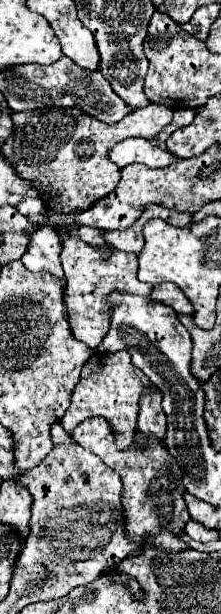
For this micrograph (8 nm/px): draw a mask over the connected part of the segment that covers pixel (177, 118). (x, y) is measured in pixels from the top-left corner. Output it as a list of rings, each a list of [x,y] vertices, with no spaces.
[[[177,110],[177,112],[173,114],[171,124],[169,124],[167,128],[163,128],[163,132],[159,132],[159,134],[155,136],[155,140],[157,140],[157,142],[165,142],[179,126],[187,126],[187,124],[191,124],[191,122],[193,122],[193,112],[191,112],[191,110]]]

